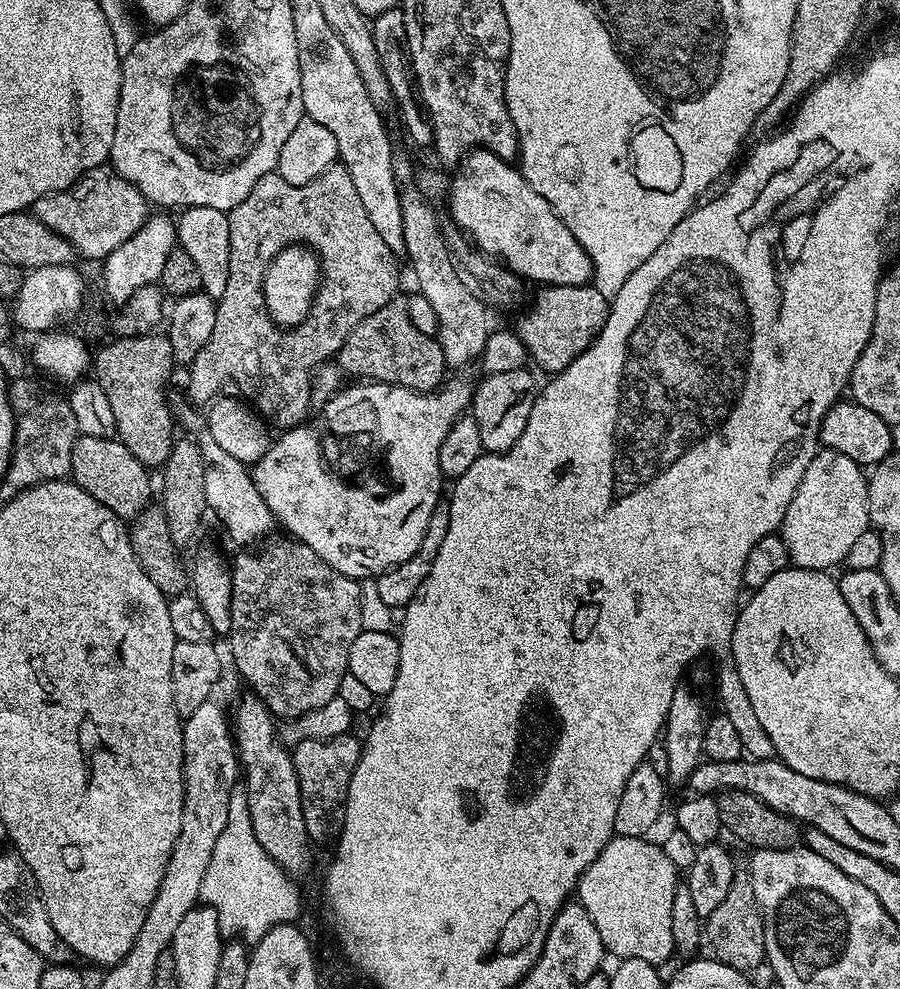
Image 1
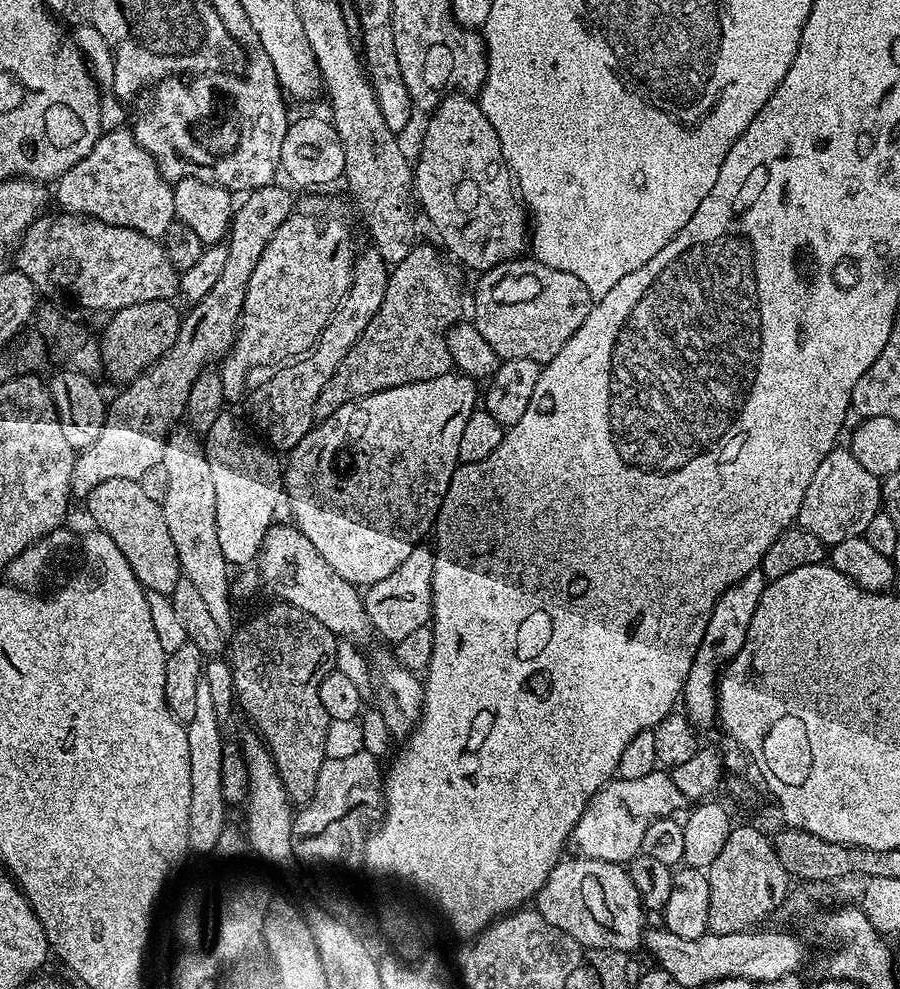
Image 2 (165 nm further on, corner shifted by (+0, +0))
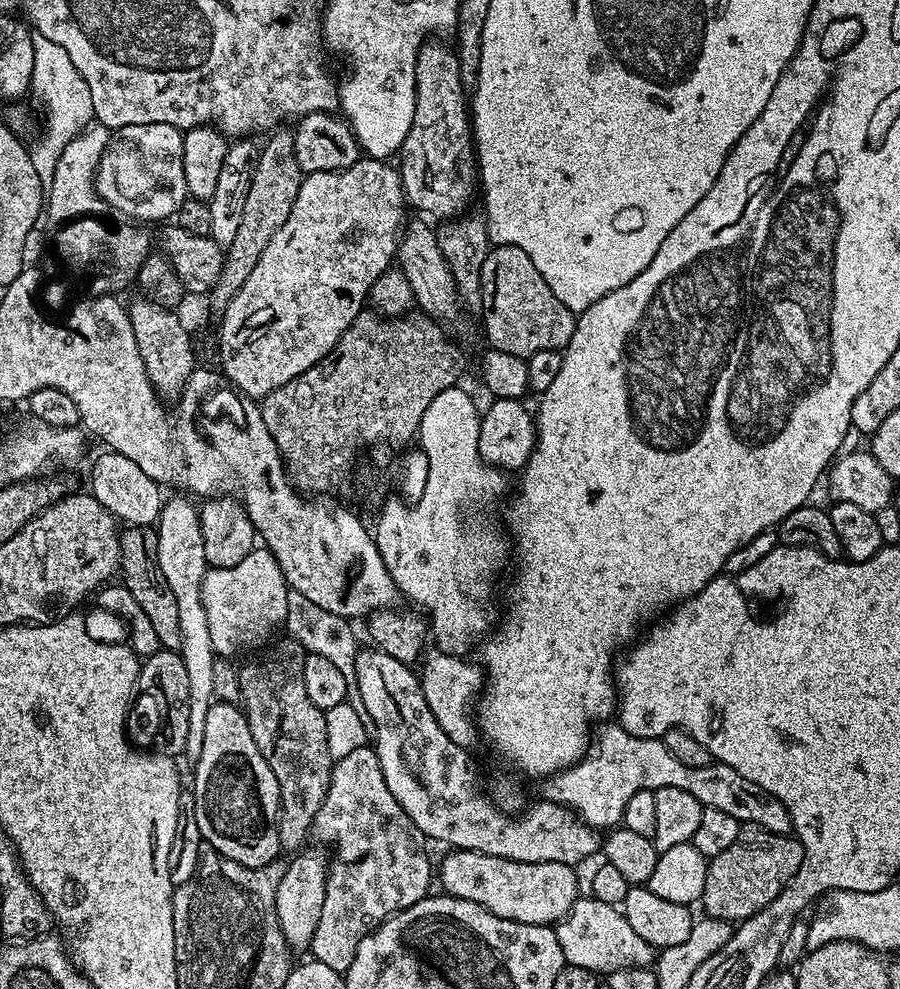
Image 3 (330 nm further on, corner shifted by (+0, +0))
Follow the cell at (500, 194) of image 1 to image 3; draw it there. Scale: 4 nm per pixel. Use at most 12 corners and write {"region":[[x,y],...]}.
{"region":[[425,42],[404,198],[456,218],[478,180],[470,104],[455,51]]}

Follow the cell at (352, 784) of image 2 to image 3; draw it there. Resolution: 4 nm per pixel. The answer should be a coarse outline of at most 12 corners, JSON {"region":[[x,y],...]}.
{"region":[[375,747],[332,765],[311,835],[366,874],[326,892],[311,959],[429,895],[434,864]]}

